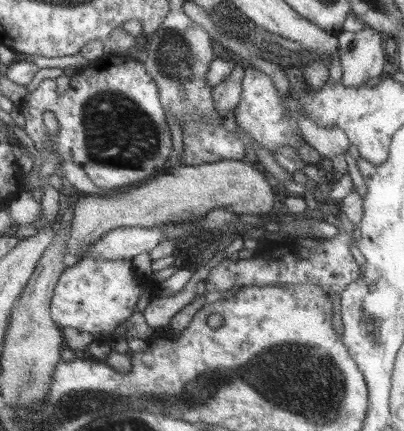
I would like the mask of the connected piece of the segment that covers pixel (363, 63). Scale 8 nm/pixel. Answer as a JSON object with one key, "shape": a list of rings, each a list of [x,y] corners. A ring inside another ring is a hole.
{"shape":[[[364,27],[357,32],[340,31],[339,39],[340,64],[342,76],[339,80],[344,86],[362,87],[368,78],[382,76],[386,54],[382,48],[382,34],[374,27]]]}

